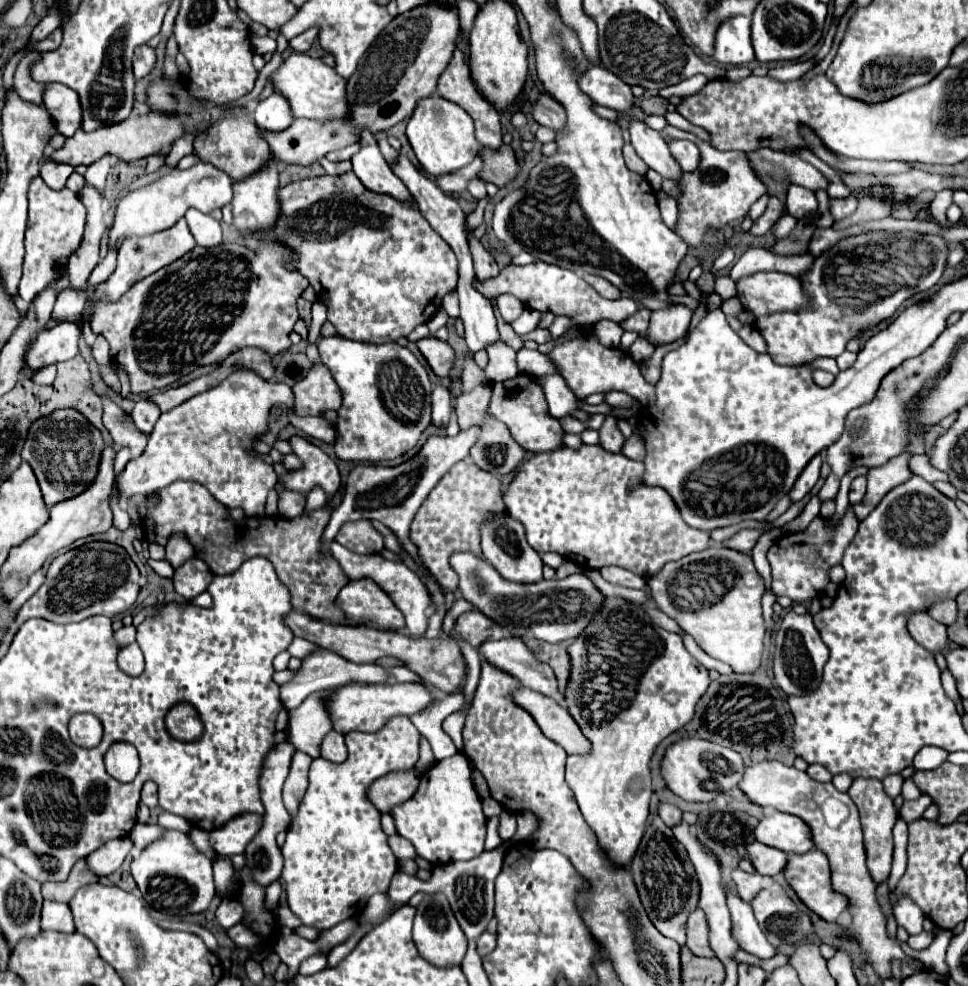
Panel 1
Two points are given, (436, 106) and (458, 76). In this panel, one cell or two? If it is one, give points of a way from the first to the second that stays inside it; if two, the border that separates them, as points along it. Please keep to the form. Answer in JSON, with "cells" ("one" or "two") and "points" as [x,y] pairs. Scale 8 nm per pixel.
{"cells":"two","points":[[437,94],[449,102],[458,104],[469,113],[474,122],[476,139],[483,149]]}

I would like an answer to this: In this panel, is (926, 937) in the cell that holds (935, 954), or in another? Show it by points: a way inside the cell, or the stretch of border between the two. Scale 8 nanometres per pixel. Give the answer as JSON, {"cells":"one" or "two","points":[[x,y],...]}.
{"cells":"two","points":[[907,942],[907,944],[909,944],[909,946],[913,950],[926,950],[933,943],[935,935]]}

